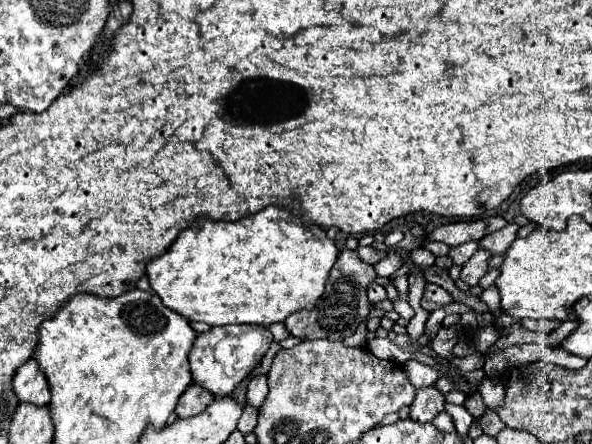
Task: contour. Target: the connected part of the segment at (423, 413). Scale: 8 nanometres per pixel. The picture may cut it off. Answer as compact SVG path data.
M431 385L431 387L417 389L415 401L411 403L411 413L409 413L409 417L411 417L413 421L419 421L419 423L429 423L429 421L433 421L443 409L445 409L443 393L437 391L437 389Z

